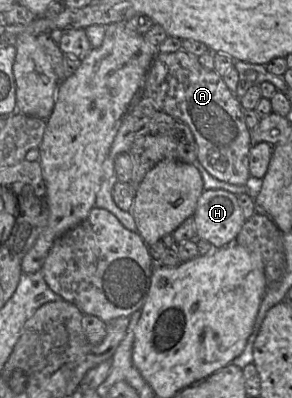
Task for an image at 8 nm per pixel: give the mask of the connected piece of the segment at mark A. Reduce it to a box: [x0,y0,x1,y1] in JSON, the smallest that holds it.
[145,50,251,185]

